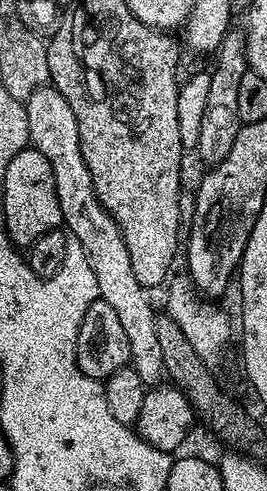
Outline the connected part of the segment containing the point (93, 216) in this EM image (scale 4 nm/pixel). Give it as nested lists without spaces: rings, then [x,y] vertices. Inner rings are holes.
[[[51,85],[39,87],[24,103],[24,108],[31,146],[40,151],[42,157],[50,161],[50,169],[54,169],[54,185],[58,193],[63,226],[70,232],[71,238],[82,245],[90,269],[94,269],[94,277],[98,277],[100,299],[106,301],[106,305],[114,309],[118,321],[122,321],[122,329],[130,341],[130,366],[146,385],[159,384],[166,372],[162,345],[158,341],[158,332],[154,329],[158,311],[157,308],[152,308],[149,288],[143,287],[138,277],[134,277],[130,249],[126,247],[120,224],[96,195],[90,169],[82,157],[80,130],[74,117],[74,109],[70,109],[66,97],[62,97],[62,93],[58,93]]]

